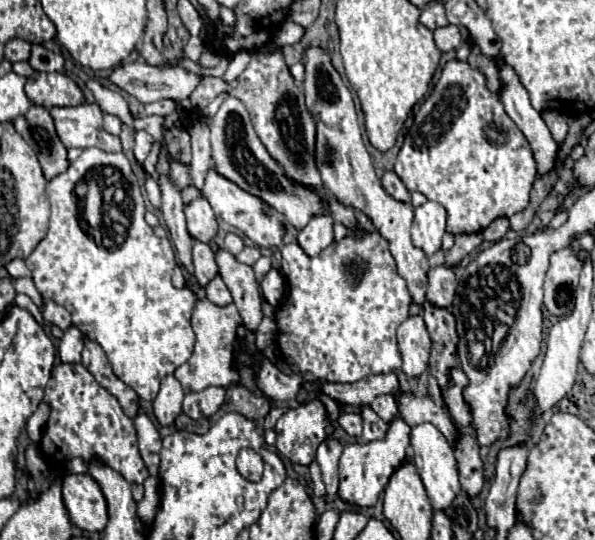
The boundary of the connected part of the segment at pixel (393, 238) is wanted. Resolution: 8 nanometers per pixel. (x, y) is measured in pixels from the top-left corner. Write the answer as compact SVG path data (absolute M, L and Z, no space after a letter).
M308 46L304 52L304 70L304 96L306 108L316 122L316 168L322 176L324 190L332 194L338 202L364 212L372 220L376 232L380 232L380 236L390 244L398 274L406 280L412 300L422 304L426 300L426 272L430 266L426 254L410 240L414 210L410 208L410 204L392 198L382 188L362 140L352 92L332 66L328 52L320 46Z

